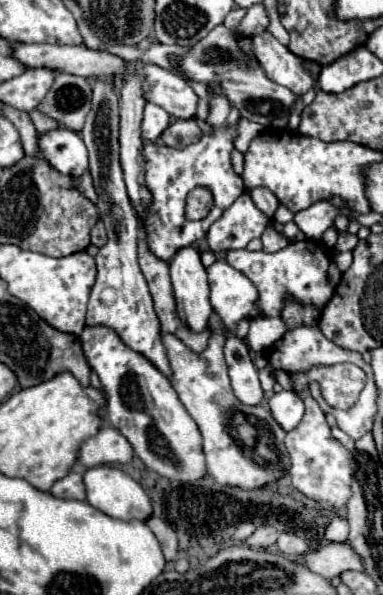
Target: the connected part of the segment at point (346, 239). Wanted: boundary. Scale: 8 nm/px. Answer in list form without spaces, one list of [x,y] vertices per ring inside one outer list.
[[[342,231],[342,233],[338,233],[336,249],[338,249],[338,251],[352,251],[352,249],[356,247],[356,243],[358,243],[358,237],[356,237],[356,235],[350,235],[350,233]]]

